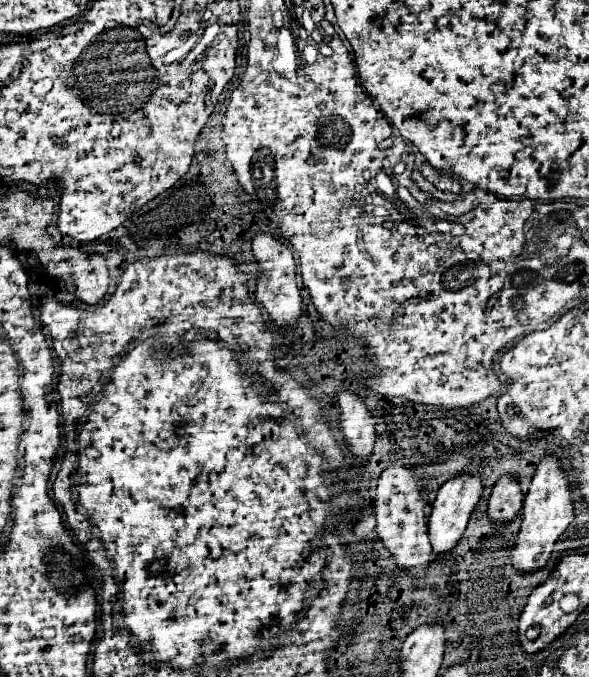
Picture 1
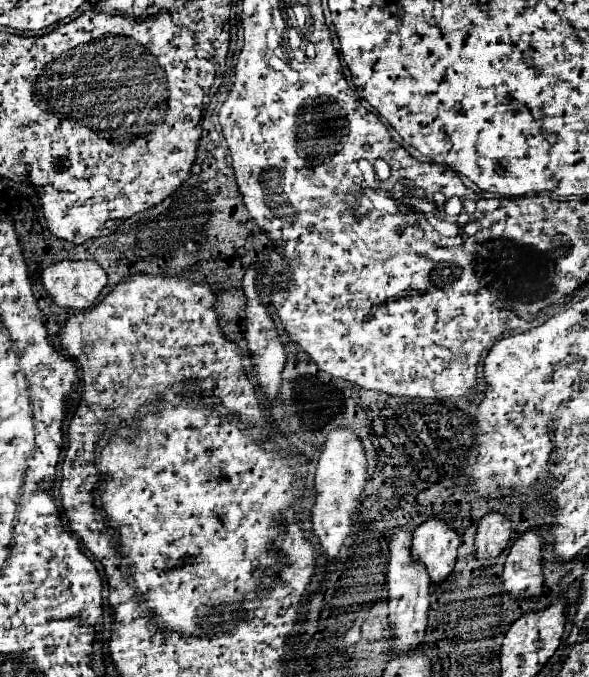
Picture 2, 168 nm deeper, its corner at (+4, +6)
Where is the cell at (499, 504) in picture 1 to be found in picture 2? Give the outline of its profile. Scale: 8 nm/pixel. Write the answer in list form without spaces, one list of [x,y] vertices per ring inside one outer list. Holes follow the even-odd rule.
[[[491,511],[483,515],[483,519],[479,521],[477,539],[475,539],[477,557],[485,561],[495,559],[507,547],[509,537],[511,537],[511,521],[505,513]]]

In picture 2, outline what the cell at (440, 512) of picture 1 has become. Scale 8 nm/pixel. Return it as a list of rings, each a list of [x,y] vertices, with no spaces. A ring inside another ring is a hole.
[[[431,517],[413,531],[413,555],[425,563],[433,583],[443,581],[455,565],[459,533],[441,517]]]

